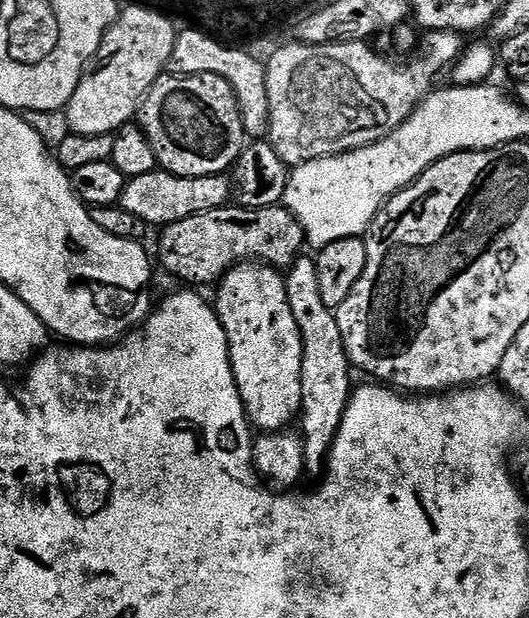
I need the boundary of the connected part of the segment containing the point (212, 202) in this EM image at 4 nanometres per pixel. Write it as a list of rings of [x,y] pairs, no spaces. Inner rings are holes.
[[[154,169],[143,176],[129,179],[120,197],[119,205],[124,210],[138,216],[149,226],[169,226],[178,220],[186,220],[186,216],[194,216],[198,212],[213,210],[219,206],[229,205],[234,194],[234,186],[227,182],[224,174],[210,176],[174,176],[162,169]]]

